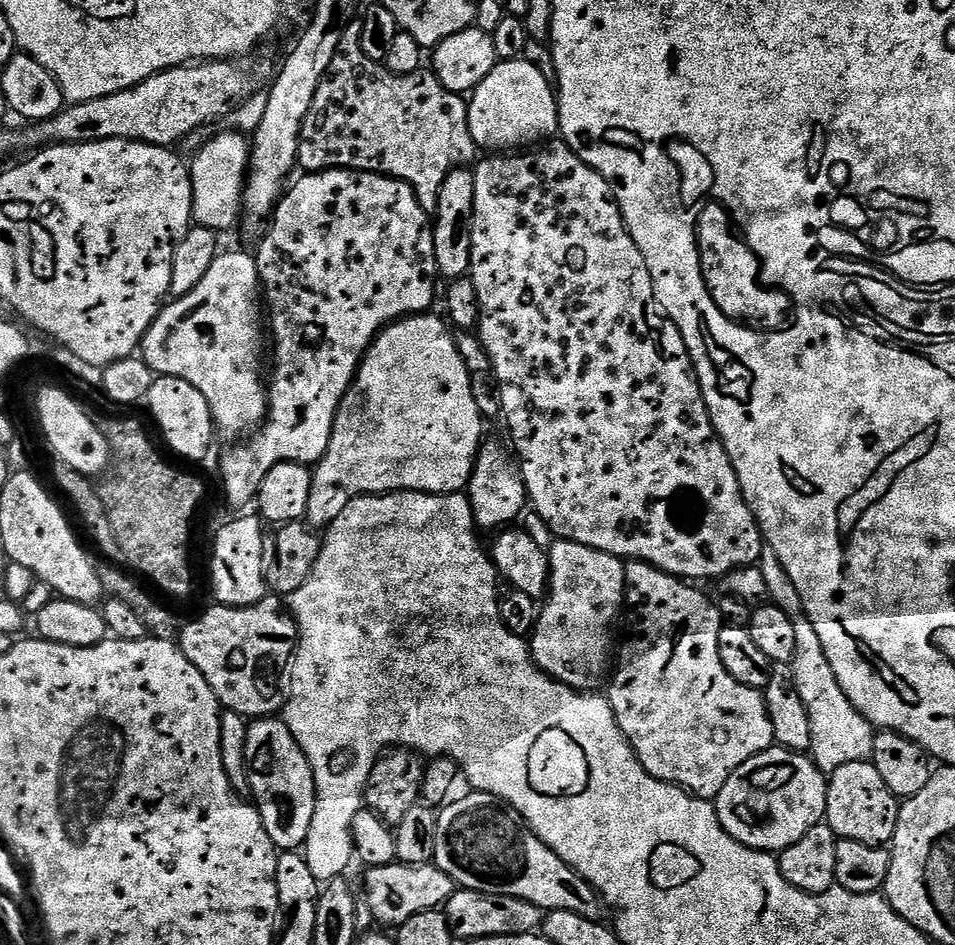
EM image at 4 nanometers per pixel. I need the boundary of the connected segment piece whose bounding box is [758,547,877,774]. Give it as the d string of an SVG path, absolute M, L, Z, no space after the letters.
M770 547L761 552L758 567L766 577L771 603L778 605L794 625L796 653L790 667L794 682L798 682L798 694L802 694L802 706L806 706L806 714L810 718L812 761L825 774L831 774L838 770L838 766L847 766L850 762L871 761L877 729L859 712L854 702L846 698L845 691L838 684L830 658L826 658L826 650L822 650L822 642L814 631L814 622L810 622L802 606L802 597L798 595L794 582L790 582L790 574L786 574L782 562L778 562L778 554L774 554Z

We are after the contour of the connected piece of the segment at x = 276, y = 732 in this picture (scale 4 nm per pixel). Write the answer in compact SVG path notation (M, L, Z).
M253 719L247 727L243 763L247 768L251 799L260 811L266 834L270 834L277 849L299 849L310 834L316 809L316 783L310 762L283 719Z

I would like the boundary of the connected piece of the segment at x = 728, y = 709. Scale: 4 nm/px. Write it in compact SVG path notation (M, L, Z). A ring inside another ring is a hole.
M630 560L625 563L624 566L624 599L626 601L626 612L629 612L632 615L632 633L629 634L628 637L624 640L624 645L619 645L618 648L618 659L614 664L614 671L610 676L610 684L612 680L612 689L606 692L608 701L610 702L610 706L614 710L614 714L616 715L616 721L618 722L618 726L622 730L622 734L628 739L628 743L632 745L632 748L636 751L636 756L642 762L642 766L649 772L654 778L658 778L662 782L666 782L667 784L676 784L680 788L683 788L692 793L694 796L700 796L704 800L712 800L714 797L720 793L722 790L722 786L726 786L726 782L730 778L730 774L734 774L734 770L738 770L738 766L742 766L745 764L750 758L754 758L760 752L765 752L767 748L773 747L774 744L774 726L770 720L770 714L768 713L768 707L766 706L766 702L764 701L764 693L759 688L751 688L750 686L742 686L742 682L738 682L734 678L730 678L730 674L726 670L726 666L722 666L722 658L718 654L718 634L720 633L720 629L722 627L722 617L720 614L720 610L717 604L717 601L714 599L711 600L710 597L707 596L704 592L699 592L697 585L695 583L689 582L678 576L671 576L669 572L664 572L660 568L655 568L652 564L647 564L644 560Z

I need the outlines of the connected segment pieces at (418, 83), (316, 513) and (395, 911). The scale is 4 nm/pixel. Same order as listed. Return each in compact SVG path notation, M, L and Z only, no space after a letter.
M359 19L352 20L350 26L346 26L346 34L342 34L334 62L330 62L330 70L326 70L318 94L314 94L314 102L306 114L298 146L299 167L304 167L303 171L308 174L351 168L353 172L393 176L409 184L416 192L422 210L432 214L448 175L455 168L471 165L477 159L476 155L478 149L468 121L468 100L461 93L446 90L431 70L399 76L383 62L366 58L360 41Z
M421 314L419 316L406 316L403 320L389 324L383 332L377 336L376 341L368 348L360 362L360 369L356 371L348 392L342 398L340 409L336 411L336 421L330 434L330 446L326 454L315 465L312 473L312 486L310 488L310 502L308 503L307 523L313 529L324 530L328 525L346 510L346 506L354 498L359 496L378 496L385 492L434 492L447 494L449 492L463 493L468 487L468 480L475 469L476 455L479 454L482 441L485 439L484 420L480 417L480 404L476 401L476 392L472 389L473 373L468 371L466 362L462 362L462 354L458 354L458 346L453 329L443 319L432 316L433 314Z
M393 862L386 866L368 868L365 871L362 891L370 898L373 907L373 918L377 925L393 924L399 926L406 923L414 914L422 914L439 909L447 904L458 885L444 873L435 863L401 864Z

